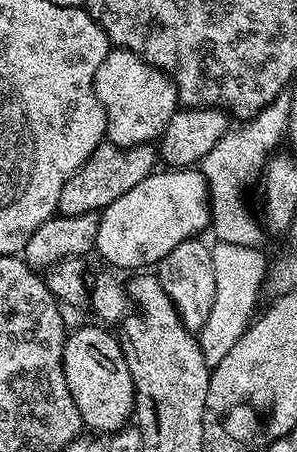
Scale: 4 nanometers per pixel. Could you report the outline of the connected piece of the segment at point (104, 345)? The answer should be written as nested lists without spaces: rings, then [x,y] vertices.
[[[82,326],[68,335],[63,347],[63,369],[69,394],[77,402],[84,425],[95,432],[110,434],[128,427],[135,411],[135,387],[129,374],[122,343],[106,332],[106,327]]]

